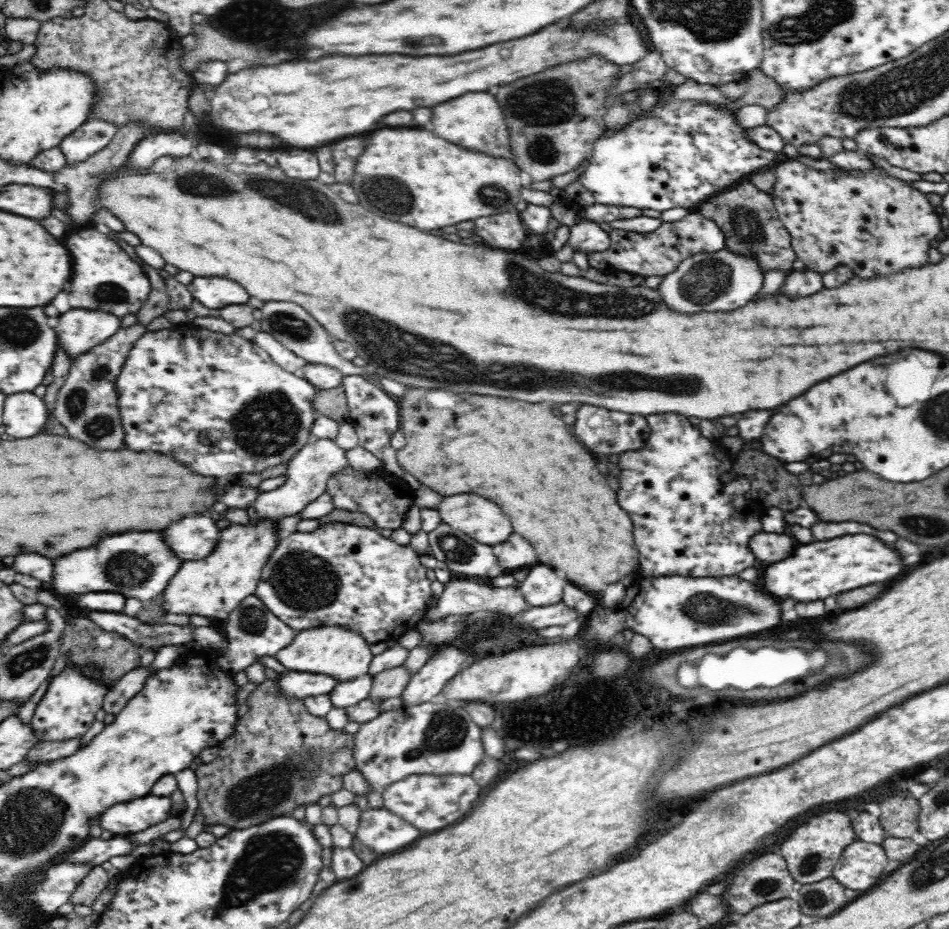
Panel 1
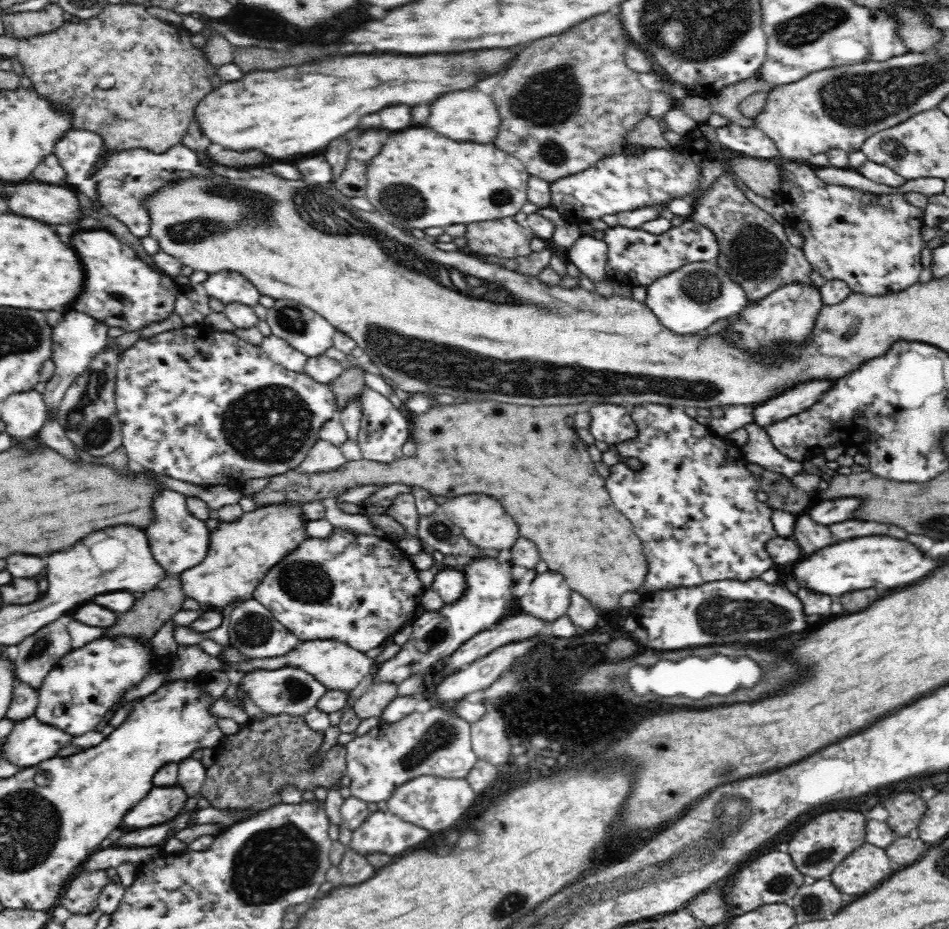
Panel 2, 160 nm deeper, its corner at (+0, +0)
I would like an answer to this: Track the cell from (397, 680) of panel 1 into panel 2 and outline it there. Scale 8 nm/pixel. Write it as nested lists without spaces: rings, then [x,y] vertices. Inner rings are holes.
[[[378,683],[372,685],[353,706],[353,711],[360,720],[379,717],[388,703],[396,697],[396,685]]]

